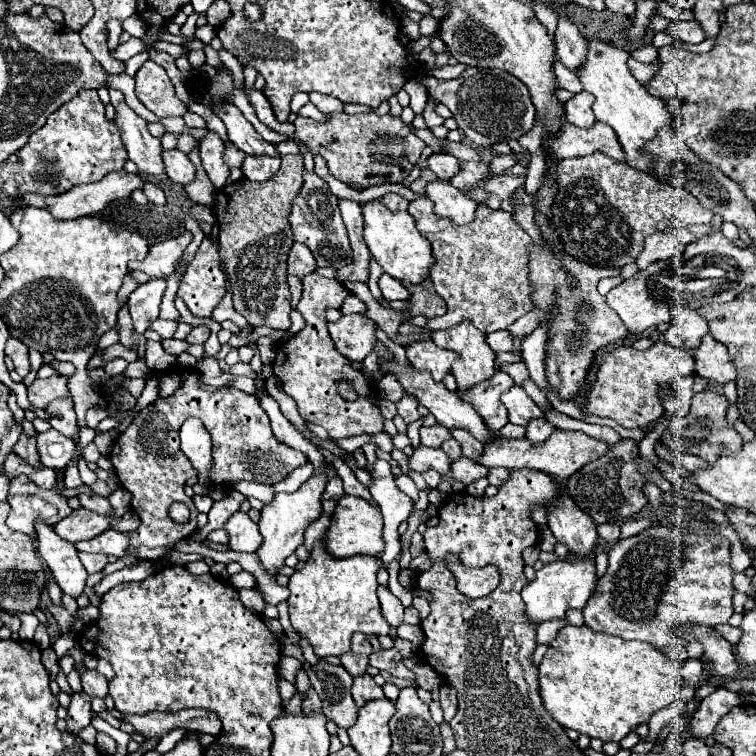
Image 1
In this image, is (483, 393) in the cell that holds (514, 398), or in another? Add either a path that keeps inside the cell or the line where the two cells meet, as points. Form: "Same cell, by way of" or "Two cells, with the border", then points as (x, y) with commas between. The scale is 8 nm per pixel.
Two cells, with the border (509, 421), (508, 411), (506, 410), (504, 404), (502, 404), (500, 398), (506, 392), (508, 392), (508, 390), (510, 390), (512, 386), (515, 385)

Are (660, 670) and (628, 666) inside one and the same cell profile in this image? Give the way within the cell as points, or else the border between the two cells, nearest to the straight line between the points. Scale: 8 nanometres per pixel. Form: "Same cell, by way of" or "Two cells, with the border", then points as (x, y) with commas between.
Same cell, by way of (645, 665)

